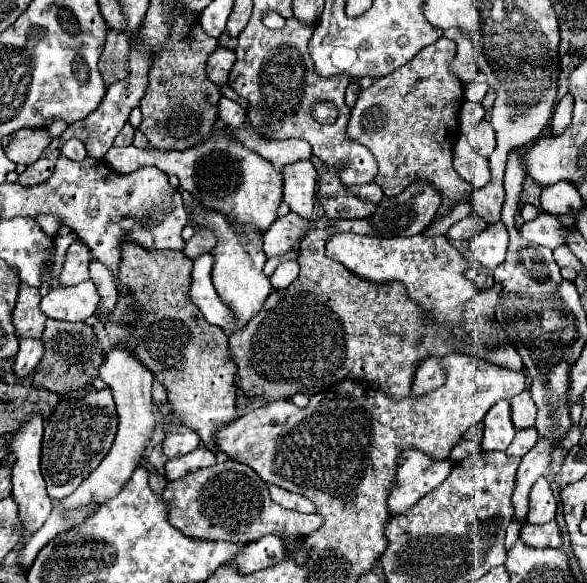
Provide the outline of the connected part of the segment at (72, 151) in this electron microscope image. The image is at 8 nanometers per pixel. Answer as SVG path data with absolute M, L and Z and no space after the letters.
M72 138L70 142L66 142L64 144L64 148L62 148L62 154L66 156L66 158L70 158L70 160L84 160L88 154L86 154L86 148L84 148L84 144L80 142L80 140L76 140L76 138Z

